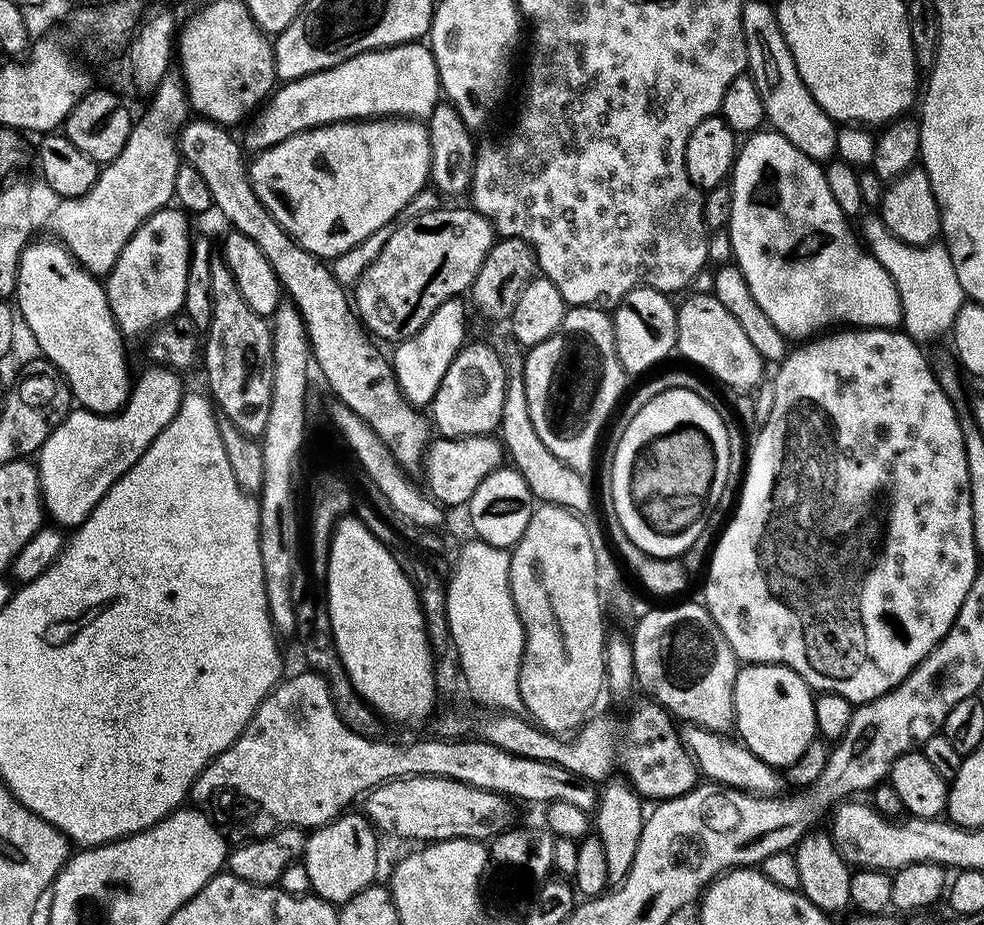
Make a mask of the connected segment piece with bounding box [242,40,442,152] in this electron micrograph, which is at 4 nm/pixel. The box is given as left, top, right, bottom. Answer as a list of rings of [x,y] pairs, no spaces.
[[[410,40],[402,44],[365,49],[354,56],[349,55],[334,67],[317,69],[296,80],[285,81],[277,87],[263,108],[251,119],[250,128],[242,136],[243,147],[250,152],[264,151],[285,141],[306,129],[318,128],[326,124],[337,124],[346,120],[375,118],[425,119],[439,103],[442,89],[437,62],[429,45],[412,44]]]

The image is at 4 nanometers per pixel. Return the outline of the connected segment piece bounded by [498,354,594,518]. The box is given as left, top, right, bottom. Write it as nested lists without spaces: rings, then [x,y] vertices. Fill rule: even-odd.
[[[518,354],[518,356],[511,357],[509,355],[506,367],[508,369],[508,389],[498,436],[511,467],[520,472],[522,478],[526,478],[526,486],[530,486],[533,497],[537,501],[557,504],[568,508],[581,518],[588,518],[592,508],[594,512],[594,488],[589,477],[583,472],[575,472],[569,464],[563,464],[556,458],[550,446],[546,446],[546,442],[538,438],[538,433],[534,431],[534,422],[530,422],[530,406],[526,406],[526,386],[524,385],[524,356]]]

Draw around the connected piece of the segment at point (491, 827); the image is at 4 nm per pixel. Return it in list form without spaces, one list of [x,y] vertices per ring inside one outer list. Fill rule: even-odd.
[[[401,776],[398,780],[389,780],[386,784],[379,784],[378,787],[372,789],[363,797],[362,808],[363,815],[367,816],[369,821],[381,833],[392,833],[394,835],[401,836],[402,839],[409,842],[435,842],[438,840],[479,840],[481,842],[491,841],[493,837],[496,837],[501,832],[509,827],[508,815],[511,814],[513,805],[510,803],[509,797],[500,796],[496,792],[487,792],[481,788],[475,788],[470,786],[466,782],[458,782],[457,780],[451,780],[450,778],[442,778],[441,776]]]

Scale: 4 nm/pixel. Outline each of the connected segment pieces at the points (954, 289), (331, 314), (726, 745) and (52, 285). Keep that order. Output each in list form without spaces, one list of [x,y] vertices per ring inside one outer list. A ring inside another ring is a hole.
[[[865,215],[864,220],[864,236],[862,232],[862,240],[866,245],[867,251],[886,270],[886,274],[890,274],[890,278],[894,282],[894,286],[898,290],[898,298],[902,306],[902,314],[900,315],[900,324],[903,331],[907,332],[911,340],[917,342],[925,342],[934,336],[951,333],[952,323],[958,314],[958,310],[966,303],[966,297],[962,290],[962,282],[958,282],[958,274],[954,270],[954,262],[950,258],[948,249],[943,243],[933,242],[922,246],[910,246],[906,242],[902,242],[885,226],[879,215]]]
[[[189,119],[178,133],[183,163],[194,166],[194,170],[202,174],[206,186],[210,186],[215,211],[225,215],[235,231],[246,234],[246,238],[262,250],[266,262],[270,262],[280,279],[281,289],[292,295],[289,296],[291,303],[296,305],[304,325],[308,327],[311,355],[315,363],[316,360],[320,363],[321,374],[328,379],[327,387],[373,428],[374,434],[389,447],[390,454],[403,469],[419,469],[430,443],[429,417],[425,413],[423,416],[420,413],[423,411],[402,394],[389,357],[375,348],[377,345],[370,339],[369,333],[358,323],[349,293],[348,296],[344,293],[335,274],[324,265],[327,263],[307,252],[290,233],[278,226],[266,206],[262,206],[248,180],[241,141],[237,137],[235,140],[228,132],[231,131],[225,125],[215,124],[212,120]]]
[[[685,723],[679,729],[680,740],[688,749],[699,775],[705,781],[723,784],[726,788],[737,788],[743,792],[752,792],[755,796],[779,797],[786,780],[777,769],[771,768],[762,758],[758,758],[739,739],[722,732],[711,732],[700,728],[696,724]],[[733,738],[733,740],[731,740]]]
[[[52,238],[47,239],[40,241],[37,239],[29,243],[20,256],[20,269],[16,275],[14,293],[19,319],[23,327],[25,324],[32,331],[32,336],[40,347],[39,355],[49,360],[64,377],[68,389],[72,391],[73,401],[83,411],[96,412],[99,416],[113,415],[124,407],[130,391],[128,356],[124,353],[125,337],[120,335],[120,327],[116,324],[114,314],[108,305],[104,284],[91,272],[87,272],[63,244]]]

